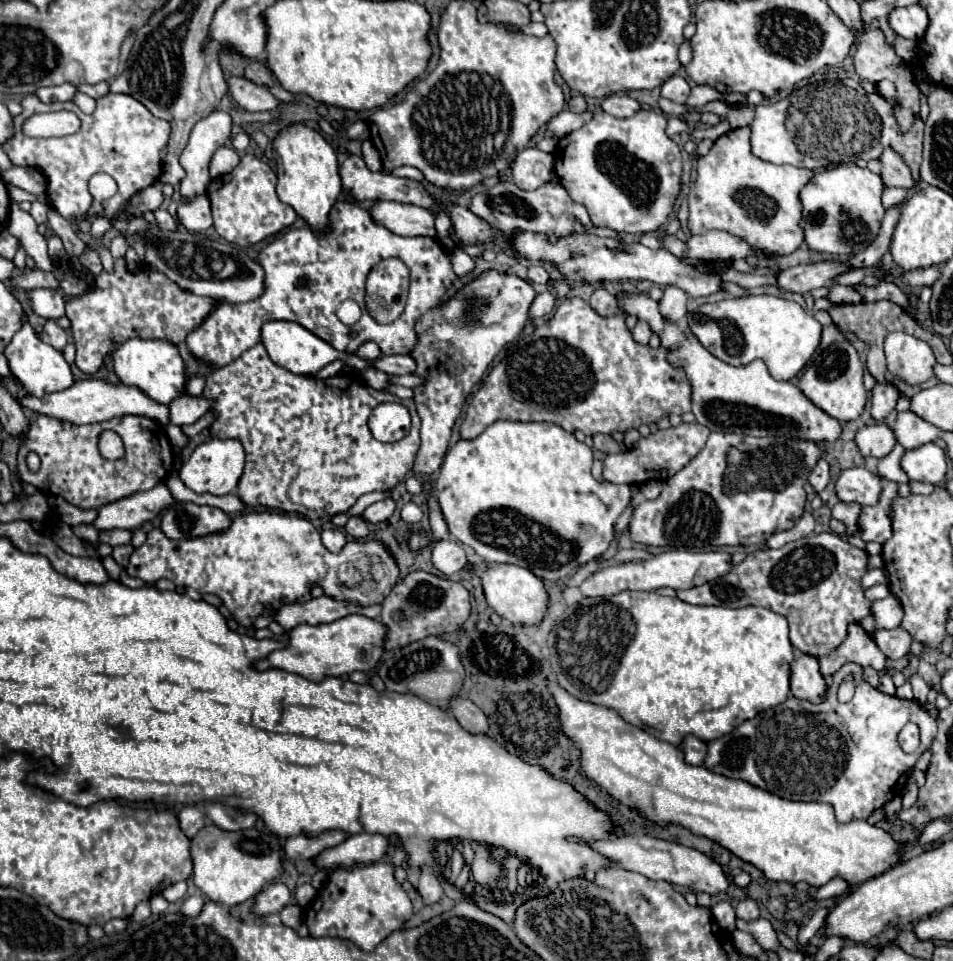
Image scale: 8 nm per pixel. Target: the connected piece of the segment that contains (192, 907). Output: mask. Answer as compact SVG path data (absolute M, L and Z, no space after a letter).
M192 895L192 897L188 897L188 899L182 903L180 913L182 913L182 915L186 915L186 917L196 917L196 915L202 911L202 903L204 903L204 899L202 899L202 897Z

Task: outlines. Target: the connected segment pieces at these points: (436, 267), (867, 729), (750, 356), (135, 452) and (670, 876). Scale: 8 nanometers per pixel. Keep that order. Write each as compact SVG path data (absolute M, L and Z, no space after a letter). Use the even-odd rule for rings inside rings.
M338 201L328 215L328 229L324 233L312 231L308 225L290 229L282 237L270 241L256 259L264 267L264 293L248 303L218 303L206 319L188 333L188 349L202 361L224 367L238 359L244 351L262 341L262 325L272 319L296 321L320 339L328 341L334 349L354 353L362 343L374 341L382 355L408 353L416 343L414 321L428 309L442 303L446 285L456 275L450 259L432 237L400 237L378 225L370 211L354 201ZM386 257L398 257L410 269L410 297L404 313L388 325L376 323L364 307L364 283L368 271ZM352 299L362 307L362 317L356 325L344 325L336 317L342 301Z
M848 663L834 673L834 681L828 687L828 701L812 705L790 695L784 703L744 721L732 733L708 741L702 765L712 773L748 781L782 799L830 803L838 823L850 823L854 819L868 819L876 809L900 795L908 781L908 771L914 769L918 757L930 747L934 735L936 719L920 703L878 691L862 681L860 665ZM846 677L854 679L856 693L848 703L840 703L836 693ZM908 721L920 727L920 749L916 753L904 753L896 739Z
M748 295L698 305L688 311L688 325L704 349L720 361L738 367L762 359L770 375L780 381L792 379L806 365L816 351L822 333L822 325L798 303L772 295Z
M40 415L30 425L26 441L18 451L18 475L22 483L32 483L42 493L60 495L68 503L82 509L92 509L92 507L100 509L108 503L114 503L138 491L148 491L154 485L162 483L172 469L172 461L174 461L174 451L170 443L166 447L164 425L156 423L154 419L124 415L102 423L74 425L74 423L64 423L64 421L56 421L52 417ZM104 431L114 431L122 437L124 449L126 449L124 459L110 461L100 455L98 439ZM30 451L34 451L42 461L42 467L36 475L32 475L26 467L26 455Z
M624 835L614 841L596 841L596 843L592 843L592 847L596 851L600 851L602 855L610 857L612 861L616 861L622 869L636 871L640 875L646 875L648 879L668 881L668 883L684 887L692 893L708 893L710 897L714 897L718 893L724 893L730 887L730 879L724 873L720 863L716 863L714 859L706 857L704 853L700 853L696 849L676 845L676 843L670 843L664 839L656 839L650 835Z

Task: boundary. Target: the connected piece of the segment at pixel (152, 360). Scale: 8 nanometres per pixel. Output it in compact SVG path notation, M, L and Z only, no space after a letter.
M132 337L124 341L114 353L114 371L128 387L140 387L156 403L170 403L184 393L184 361L178 347L168 339L140 339Z

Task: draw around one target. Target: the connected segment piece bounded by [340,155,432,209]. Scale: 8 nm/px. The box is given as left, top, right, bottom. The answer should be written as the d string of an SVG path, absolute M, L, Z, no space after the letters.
M348 155L346 161L340 165L342 187L354 201L400 201L400 203L414 203L420 207L430 209L432 199L422 189L420 183L410 179L398 179L384 171L370 171L362 157Z

